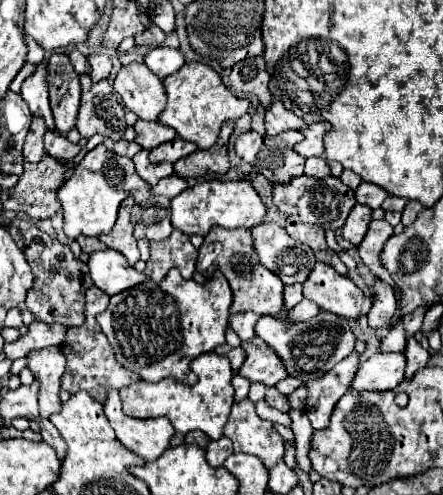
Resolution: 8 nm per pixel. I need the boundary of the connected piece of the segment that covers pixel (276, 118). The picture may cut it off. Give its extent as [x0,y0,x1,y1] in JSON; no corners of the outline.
[266,100,306,136]

